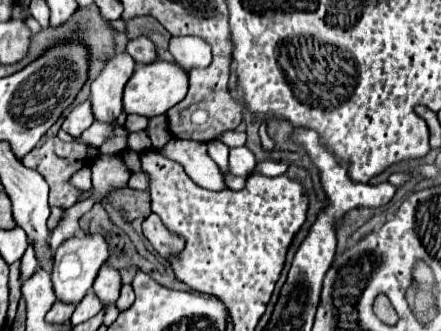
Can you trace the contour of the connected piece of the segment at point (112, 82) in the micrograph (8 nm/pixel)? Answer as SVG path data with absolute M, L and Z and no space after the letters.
M124 51L108 59L100 75L92 81L92 111L96 121L114 123L122 109L122 91L134 73L134 59Z

